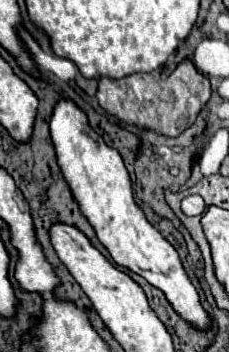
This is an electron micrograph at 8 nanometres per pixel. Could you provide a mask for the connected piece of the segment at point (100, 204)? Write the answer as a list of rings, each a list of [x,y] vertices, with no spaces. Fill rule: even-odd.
[[[62,100],[54,108],[50,120],[50,136],[60,160],[60,170],[64,172],[64,178],[68,180],[68,186],[72,188],[72,194],[80,204],[80,210],[92,224],[98,240],[110,252],[114,262],[140,274],[152,286],[160,288],[172,308],[184,320],[206,330],[210,326],[210,318],[200,304],[198,292],[188,280],[174,246],[146,220],[144,212],[134,202],[122,156],[114,148],[104,144],[104,140],[90,128],[86,114],[70,100]]]

